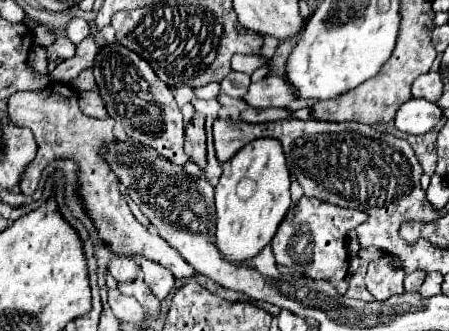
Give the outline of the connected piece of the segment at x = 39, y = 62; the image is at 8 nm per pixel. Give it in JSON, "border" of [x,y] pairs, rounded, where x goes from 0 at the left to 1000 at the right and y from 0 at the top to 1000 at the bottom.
{"border":[[[76,145],[62,169],[62,205],[89,218],[89,230],[107,230],[107,175],[98,145]]]}

